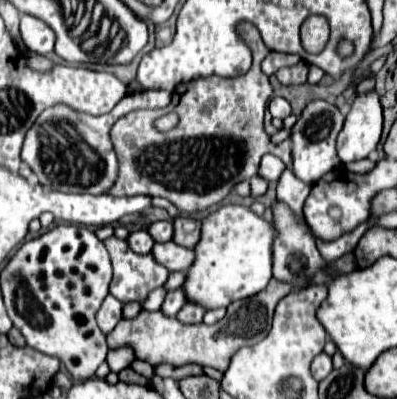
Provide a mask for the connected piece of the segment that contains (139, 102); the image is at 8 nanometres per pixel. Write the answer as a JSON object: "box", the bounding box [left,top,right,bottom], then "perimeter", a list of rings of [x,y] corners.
{"box":[22,91,170,195],"perimeter":[[[140,91],[130,93],[116,103],[116,107],[106,115],[84,115],[70,113],[64,105],[56,105],[46,109],[36,125],[26,133],[22,147],[22,161],[38,175],[40,183],[48,189],[64,191],[64,193],[92,193],[102,195],[108,193],[118,179],[118,157],[110,139],[112,125],[134,109],[156,109],[166,107],[170,103],[170,91]]]}

